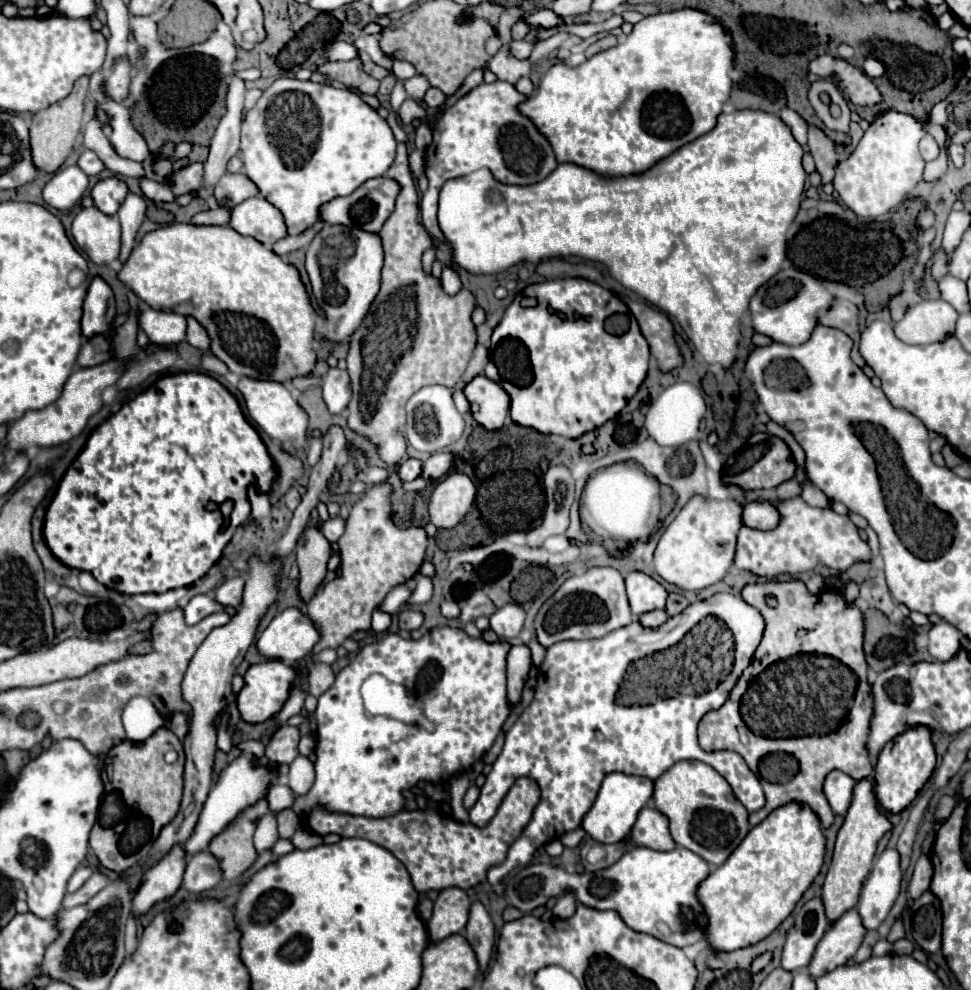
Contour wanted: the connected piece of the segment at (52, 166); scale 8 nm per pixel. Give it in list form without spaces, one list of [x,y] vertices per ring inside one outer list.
[[[83,76],[77,80],[73,92],[67,98],[59,100],[57,104],[33,116],[31,130],[29,130],[31,132],[31,160],[37,172],[43,172],[43,174],[57,172],[59,166],[67,160],[67,156],[73,152],[75,142],[81,134],[81,126],[83,126],[83,104],[87,98],[87,90],[89,90],[89,78]]]

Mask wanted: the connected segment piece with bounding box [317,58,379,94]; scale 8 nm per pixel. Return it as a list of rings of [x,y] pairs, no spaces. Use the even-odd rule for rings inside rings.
[[[359,58],[349,60],[349,62],[327,62],[323,66],[317,66],[317,72],[329,76],[331,80],[337,80],[345,86],[357,88],[363,94],[377,94],[379,90],[379,80],[371,78],[365,70]]]

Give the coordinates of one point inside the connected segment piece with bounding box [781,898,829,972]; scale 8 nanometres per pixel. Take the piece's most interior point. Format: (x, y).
(810, 924)

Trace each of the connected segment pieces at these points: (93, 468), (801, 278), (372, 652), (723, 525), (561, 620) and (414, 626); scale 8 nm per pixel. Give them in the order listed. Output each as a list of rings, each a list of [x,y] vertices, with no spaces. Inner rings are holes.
[[[179,372],[169,374],[157,380],[149,390],[141,392],[135,400],[125,404],[117,414],[113,414],[109,420],[105,420],[89,438],[83,452],[77,456],[77,460],[69,466],[63,480],[59,482],[59,488],[55,492],[53,502],[47,508],[45,514],[45,540],[51,552],[69,568],[91,572],[97,582],[103,586],[123,592],[123,594],[143,594],[143,592],[167,592],[171,588],[181,588],[197,582],[207,574],[207,570],[221,558],[223,548],[235,534],[235,530],[249,518],[251,502],[249,502],[249,486],[253,486],[257,492],[269,494],[273,488],[273,482],[277,478],[277,468],[273,458],[267,452],[267,446],[263,444],[257,430],[245,420],[237,400],[225,390],[215,378],[199,372]],[[223,506],[229,506],[231,510],[225,510]]]
[[[797,268],[781,270],[769,284],[763,284],[751,300],[751,318],[759,334],[773,338],[775,342],[797,346],[811,338],[815,326],[819,324],[819,314],[833,306],[835,296],[825,288],[821,278],[805,274]]]
[[[451,626],[433,628],[425,632],[421,640],[405,640],[399,634],[385,634],[383,638],[365,644],[359,650],[359,654],[351,660],[351,664],[337,674],[335,684],[325,694],[319,696],[319,704],[315,710],[317,778],[311,790],[295,800],[293,810],[301,818],[305,818],[305,814],[309,814],[317,806],[337,814],[387,818],[403,810],[405,806],[403,790],[413,788],[419,780],[447,782],[447,778],[467,772],[469,766],[477,762],[493,746],[507,716],[511,714],[511,706],[507,698],[507,676],[505,676],[507,652],[509,652],[509,644],[501,644],[501,642],[489,644],[481,638],[475,640],[469,638],[463,630]],[[371,672],[385,676],[393,684],[405,686],[409,696],[421,698],[423,714],[427,720],[435,724],[435,728],[425,730],[421,726],[411,726],[387,716],[367,716],[359,690]]]
[[[695,496],[663,532],[655,550],[655,572],[681,590],[703,590],[727,576],[733,566],[741,506],[735,500],[701,500]]]
[[[591,568],[585,574],[571,576],[563,582],[563,586],[541,606],[533,628],[537,630],[539,642],[549,648],[561,640],[601,638],[631,622],[623,576],[615,568]]]
[[[403,610],[399,614],[399,628],[401,630],[413,632],[413,630],[419,630],[421,624],[423,624],[423,614],[417,610]]]

